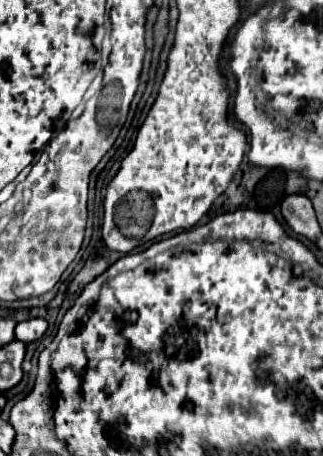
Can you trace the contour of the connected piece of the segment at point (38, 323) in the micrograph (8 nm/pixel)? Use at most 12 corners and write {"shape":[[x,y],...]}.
{"shape":[[44,318],[18,322],[16,338],[38,340],[48,328]]}

